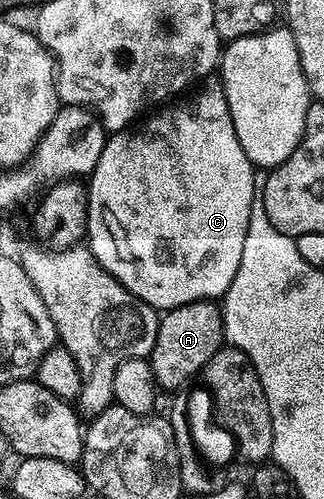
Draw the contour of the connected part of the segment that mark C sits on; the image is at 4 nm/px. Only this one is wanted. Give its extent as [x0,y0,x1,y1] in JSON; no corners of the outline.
[86,82,258,313]

